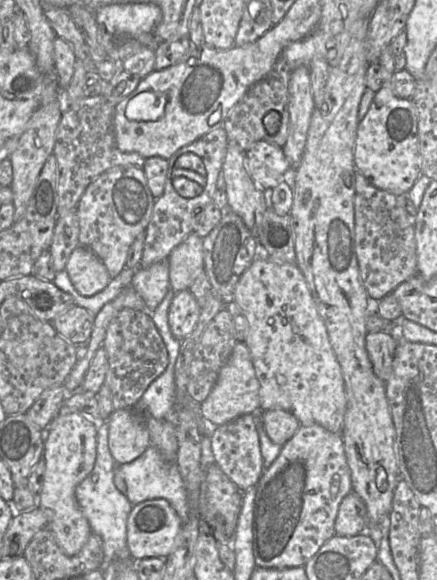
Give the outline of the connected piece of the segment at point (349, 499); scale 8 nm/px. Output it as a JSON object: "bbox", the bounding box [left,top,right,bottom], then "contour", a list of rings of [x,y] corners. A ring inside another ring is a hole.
{"bbox":[335,492,369,536],"contour":[[[354,492],[349,493],[340,503],[335,520],[335,534],[355,536],[367,532],[369,525],[366,505]]]}

